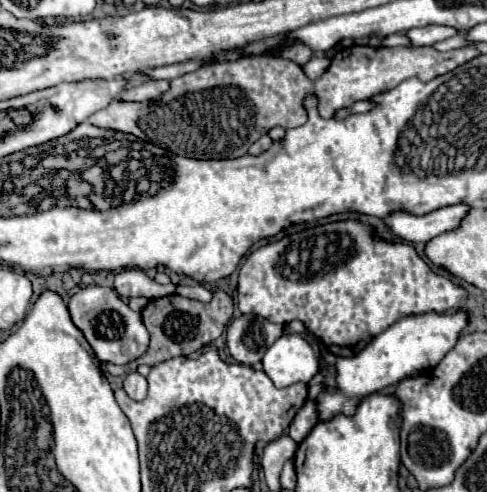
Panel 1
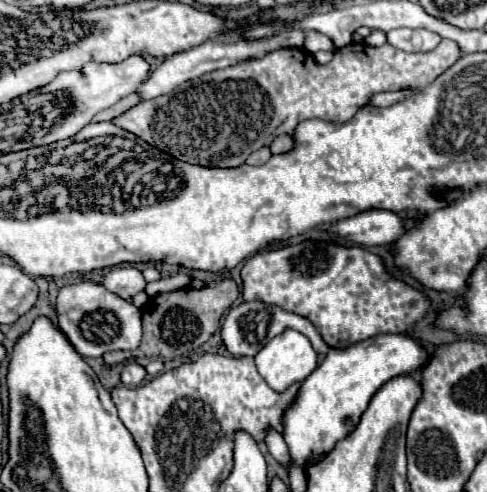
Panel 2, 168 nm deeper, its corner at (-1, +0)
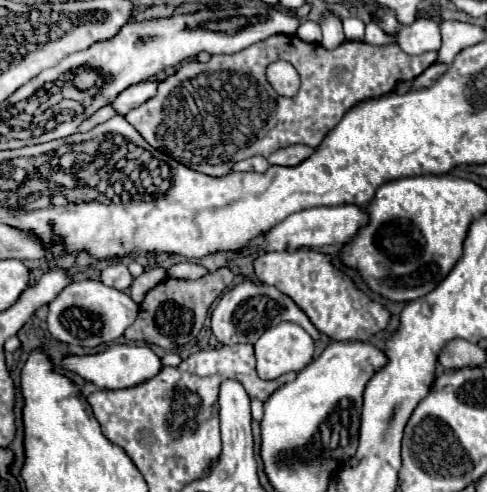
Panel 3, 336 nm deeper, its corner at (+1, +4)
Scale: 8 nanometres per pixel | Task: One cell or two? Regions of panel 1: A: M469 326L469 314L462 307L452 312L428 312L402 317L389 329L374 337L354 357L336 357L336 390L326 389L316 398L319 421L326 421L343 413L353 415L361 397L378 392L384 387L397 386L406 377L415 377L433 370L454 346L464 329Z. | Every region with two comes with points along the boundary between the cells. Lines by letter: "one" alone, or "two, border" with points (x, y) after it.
A: one

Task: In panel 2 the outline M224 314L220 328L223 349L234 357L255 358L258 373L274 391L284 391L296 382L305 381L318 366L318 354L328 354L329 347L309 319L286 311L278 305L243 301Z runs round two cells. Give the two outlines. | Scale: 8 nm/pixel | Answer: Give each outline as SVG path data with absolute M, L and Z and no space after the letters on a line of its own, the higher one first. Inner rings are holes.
M243 301L240 305L231 306L229 310L224 314L220 328L221 336L223 341L223 349L228 355L234 357L250 356L255 358L258 351L270 343L276 335L280 335L286 329L295 329L302 335L305 335L310 340L312 348L317 354L328 354L329 347L324 339L320 336L319 331L311 323L309 319L305 319L301 315L296 315L296 313L291 313L291 311L286 311L278 305L272 305L257 301Z
M286 329L258 351L255 356L255 364L258 373L264 378L266 384L274 391L281 392L289 388L289 385L305 381L319 363L318 354L312 348L308 337L295 329Z

